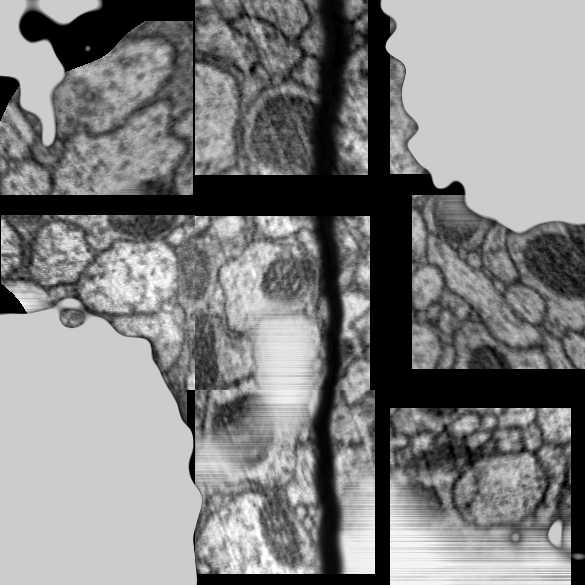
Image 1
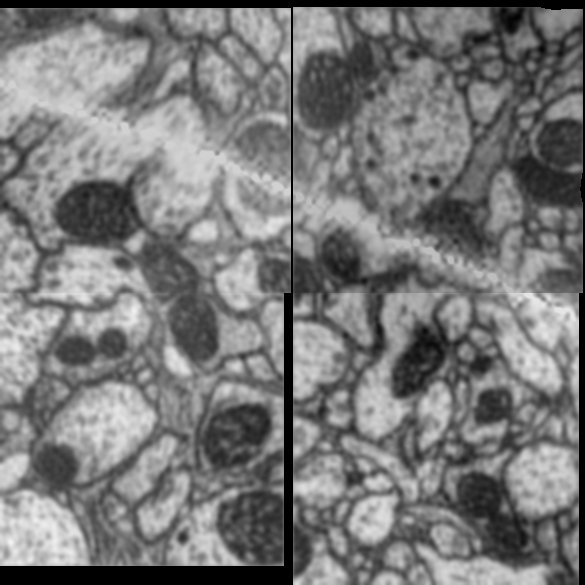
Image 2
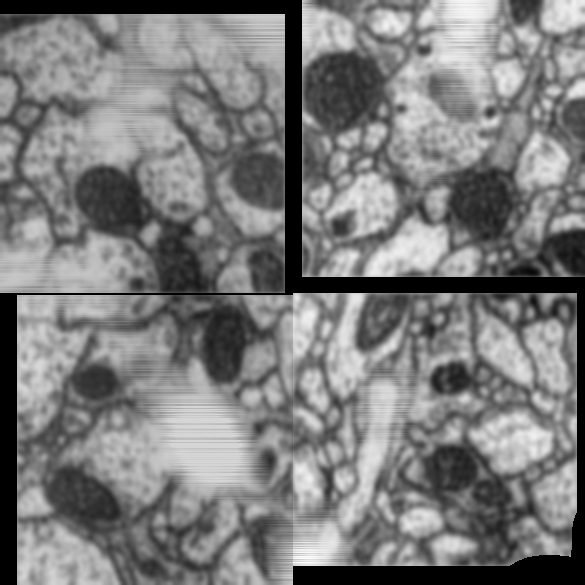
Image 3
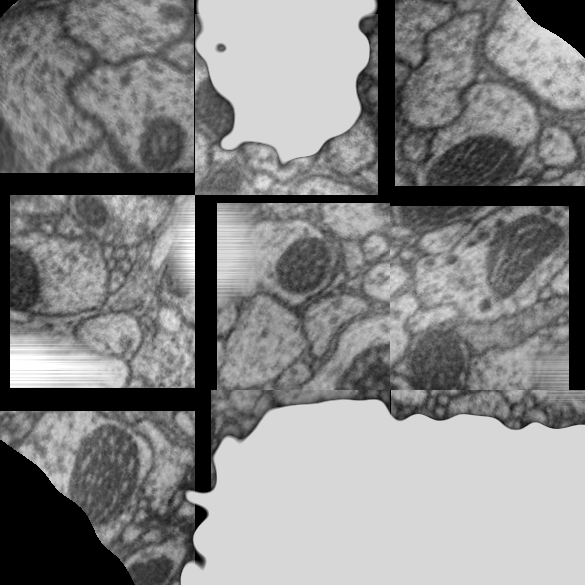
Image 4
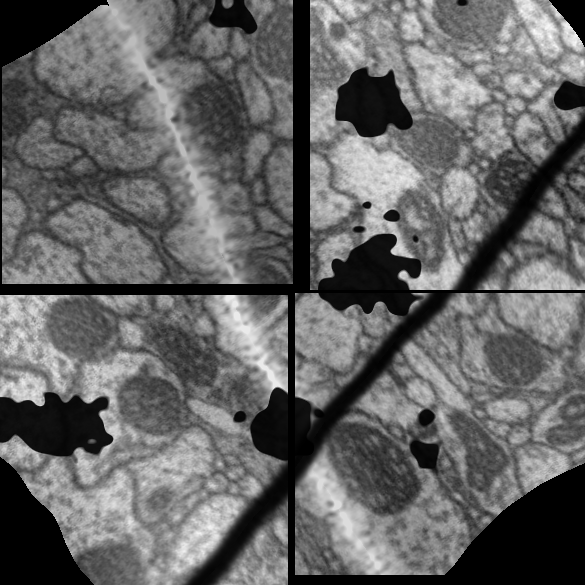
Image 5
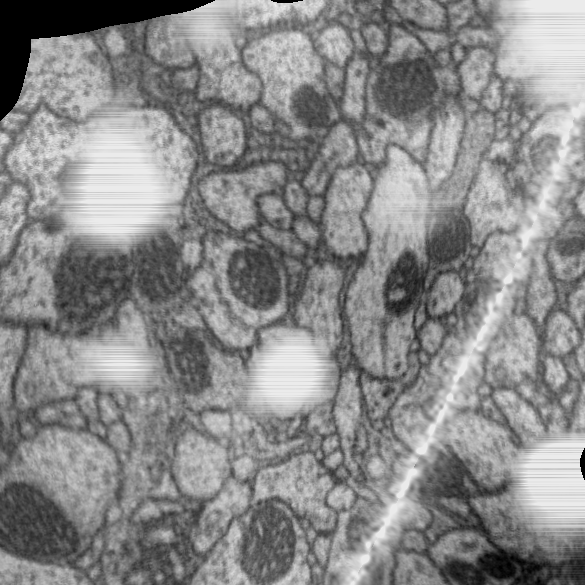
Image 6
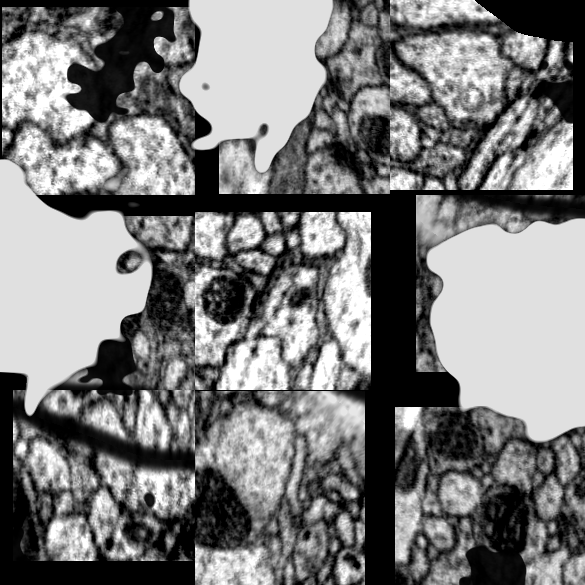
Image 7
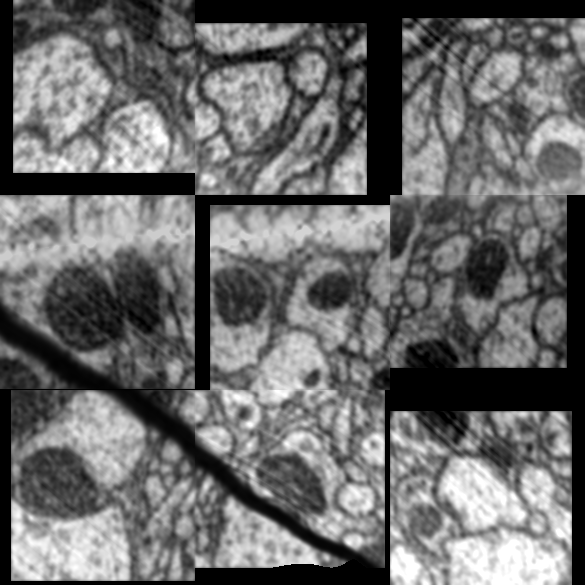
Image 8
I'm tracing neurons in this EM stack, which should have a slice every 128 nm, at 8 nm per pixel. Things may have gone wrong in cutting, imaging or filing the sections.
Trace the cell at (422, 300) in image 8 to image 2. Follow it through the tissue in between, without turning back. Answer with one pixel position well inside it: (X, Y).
(479, 336)

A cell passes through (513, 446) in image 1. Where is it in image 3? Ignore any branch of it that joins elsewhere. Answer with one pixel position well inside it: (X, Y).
(509, 393)

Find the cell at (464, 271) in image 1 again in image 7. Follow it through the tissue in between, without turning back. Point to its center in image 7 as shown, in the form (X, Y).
(154, 433)

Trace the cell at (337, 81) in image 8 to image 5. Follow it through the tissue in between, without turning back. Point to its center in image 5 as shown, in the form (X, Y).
(261, 144)

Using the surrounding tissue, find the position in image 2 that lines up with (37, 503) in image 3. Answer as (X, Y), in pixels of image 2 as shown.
(11, 474)

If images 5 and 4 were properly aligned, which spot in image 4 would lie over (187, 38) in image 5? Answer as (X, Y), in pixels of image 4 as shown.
(551, 122)

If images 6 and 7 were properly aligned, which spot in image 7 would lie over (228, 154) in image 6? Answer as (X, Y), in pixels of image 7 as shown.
(401, 145)

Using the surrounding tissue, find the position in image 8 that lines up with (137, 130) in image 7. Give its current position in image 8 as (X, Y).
(136, 111)

